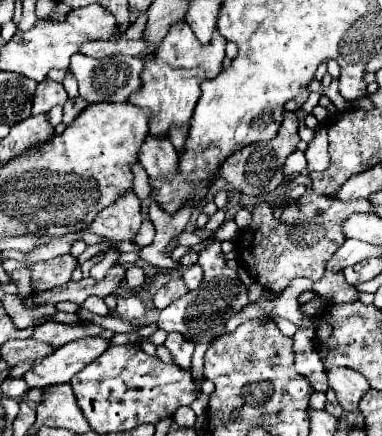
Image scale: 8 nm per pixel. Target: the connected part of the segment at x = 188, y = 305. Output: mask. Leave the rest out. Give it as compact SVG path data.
M209 238L199 250L199 266L205 272L205 278L197 290L191 290L165 310L161 310L157 326L163 330L175 330L183 336L191 336L191 340L199 342L199 336L221 336L225 322L237 314L243 306L247 306L247 288L239 282L235 270L225 264L221 242Z

